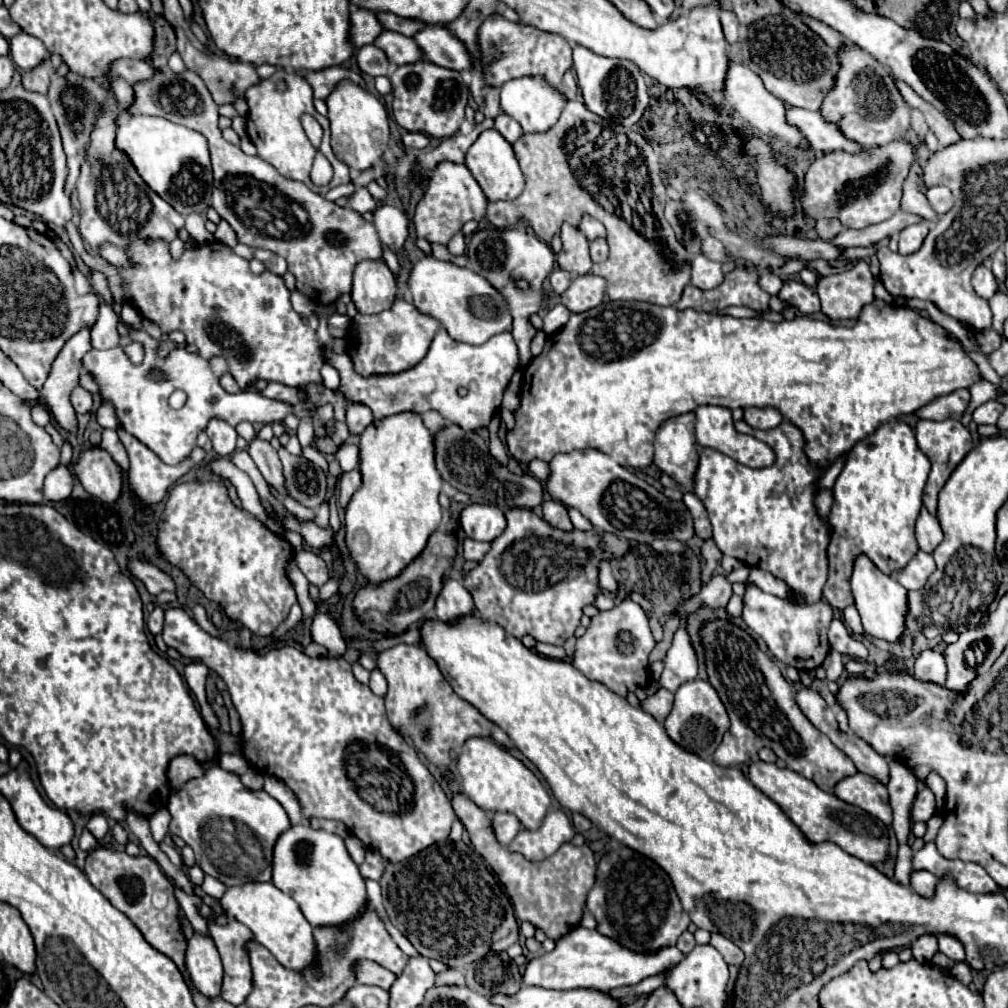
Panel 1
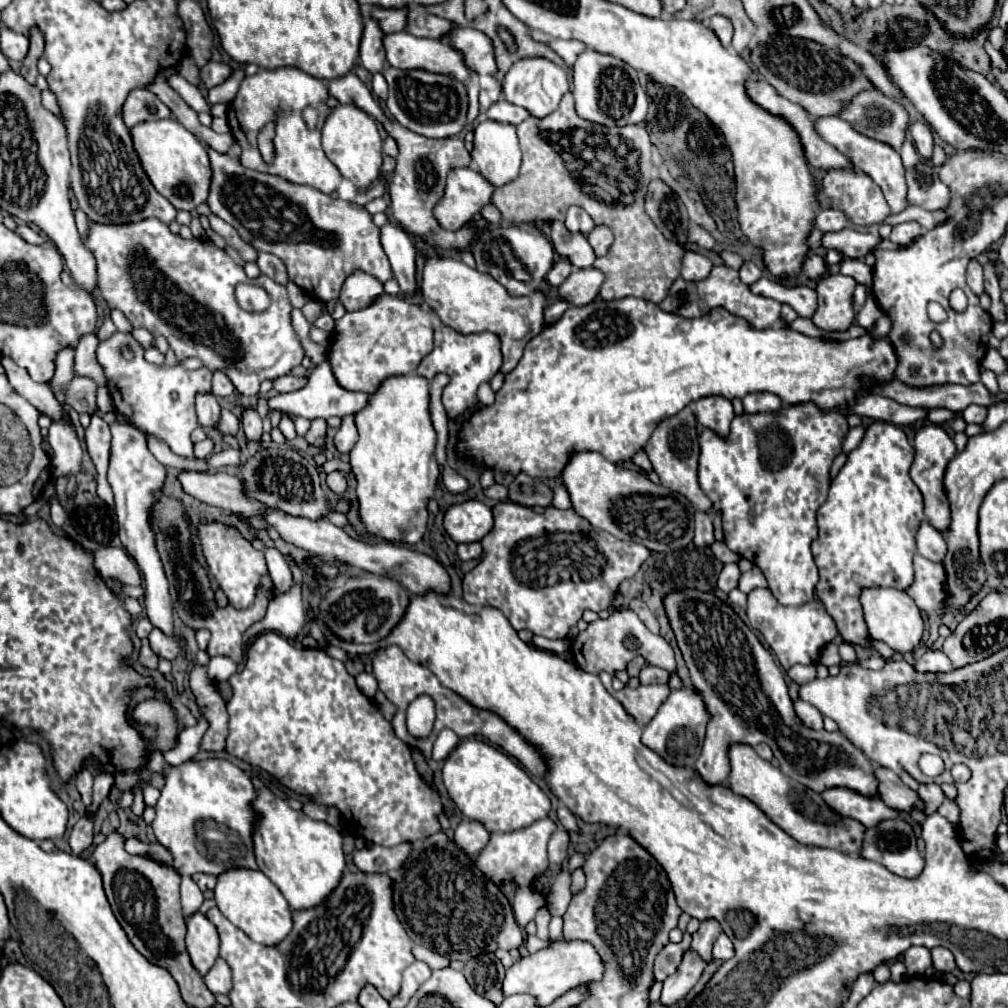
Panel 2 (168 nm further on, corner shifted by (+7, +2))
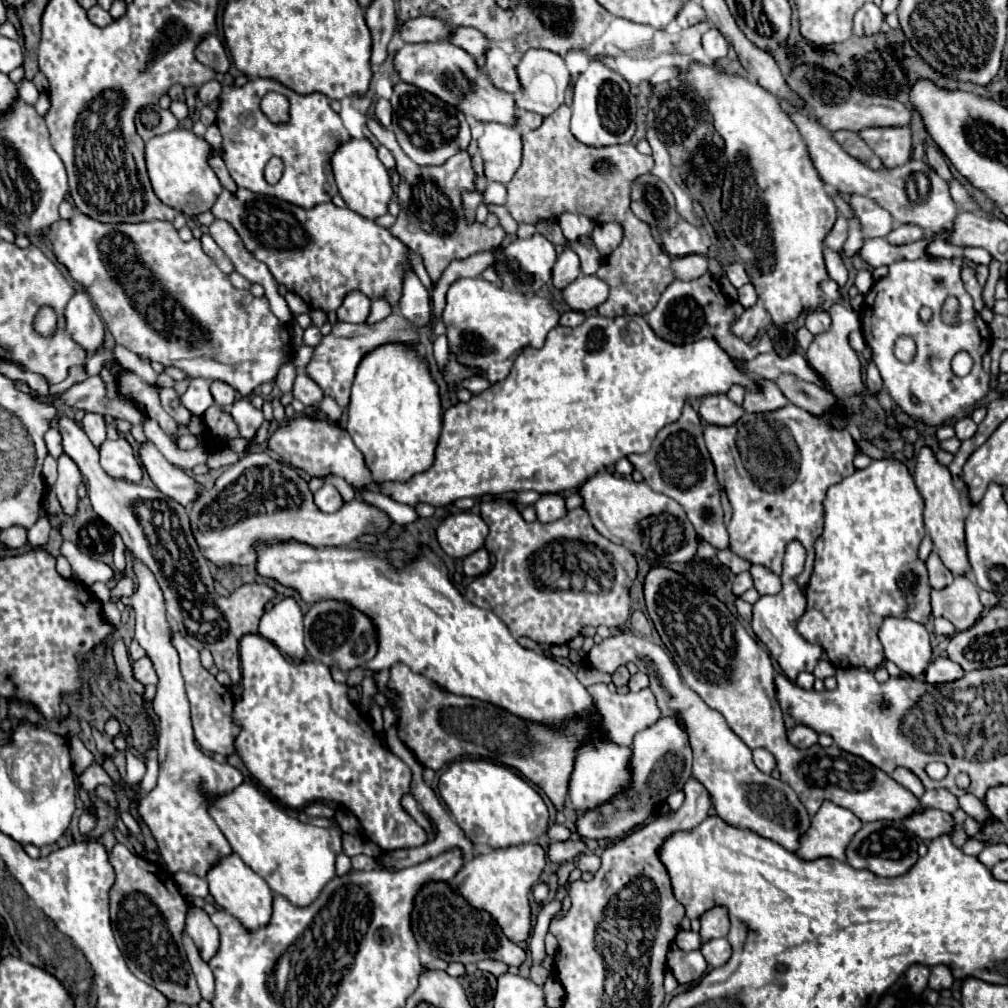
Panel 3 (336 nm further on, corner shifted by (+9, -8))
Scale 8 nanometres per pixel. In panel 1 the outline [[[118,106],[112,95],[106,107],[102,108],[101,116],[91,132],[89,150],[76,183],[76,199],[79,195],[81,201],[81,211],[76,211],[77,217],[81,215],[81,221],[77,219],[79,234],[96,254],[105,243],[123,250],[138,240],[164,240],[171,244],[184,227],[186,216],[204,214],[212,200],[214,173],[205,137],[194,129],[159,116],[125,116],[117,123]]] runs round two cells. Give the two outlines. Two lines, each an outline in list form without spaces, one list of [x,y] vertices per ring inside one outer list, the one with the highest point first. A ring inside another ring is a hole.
[[[112,95],[106,107],[102,108],[101,116],[91,132],[89,150],[76,183],[76,199],[79,195],[81,201],[81,211],[76,211],[77,217],[81,215],[81,221],[77,219],[79,234],[96,254],[105,243],[123,250],[138,240],[164,240],[171,244],[178,238],[186,218],[149,189],[125,152],[117,150],[115,136],[118,106],[118,101]]]
[[[125,116],[117,123],[116,148],[125,152],[137,174],[153,192],[183,216],[204,214],[212,200],[214,173],[205,137],[159,116]]]

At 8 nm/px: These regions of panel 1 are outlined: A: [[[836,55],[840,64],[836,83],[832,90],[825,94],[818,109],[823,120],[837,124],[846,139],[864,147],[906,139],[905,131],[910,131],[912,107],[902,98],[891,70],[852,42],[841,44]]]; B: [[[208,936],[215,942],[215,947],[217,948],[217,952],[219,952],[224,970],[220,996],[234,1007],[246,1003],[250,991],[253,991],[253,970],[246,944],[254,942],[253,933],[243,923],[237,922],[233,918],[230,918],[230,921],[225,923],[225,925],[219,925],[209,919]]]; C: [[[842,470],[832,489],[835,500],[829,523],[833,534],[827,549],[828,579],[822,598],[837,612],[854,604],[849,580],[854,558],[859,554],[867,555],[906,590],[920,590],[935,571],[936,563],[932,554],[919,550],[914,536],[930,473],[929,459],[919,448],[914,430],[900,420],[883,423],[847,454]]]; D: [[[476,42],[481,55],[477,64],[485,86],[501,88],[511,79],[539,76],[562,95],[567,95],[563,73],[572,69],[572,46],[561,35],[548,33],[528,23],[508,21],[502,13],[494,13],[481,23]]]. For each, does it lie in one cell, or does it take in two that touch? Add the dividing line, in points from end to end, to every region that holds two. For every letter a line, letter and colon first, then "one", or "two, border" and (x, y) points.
A: one
B: one
C: two, border (918, 549), (906, 563), (893, 574)
D: one

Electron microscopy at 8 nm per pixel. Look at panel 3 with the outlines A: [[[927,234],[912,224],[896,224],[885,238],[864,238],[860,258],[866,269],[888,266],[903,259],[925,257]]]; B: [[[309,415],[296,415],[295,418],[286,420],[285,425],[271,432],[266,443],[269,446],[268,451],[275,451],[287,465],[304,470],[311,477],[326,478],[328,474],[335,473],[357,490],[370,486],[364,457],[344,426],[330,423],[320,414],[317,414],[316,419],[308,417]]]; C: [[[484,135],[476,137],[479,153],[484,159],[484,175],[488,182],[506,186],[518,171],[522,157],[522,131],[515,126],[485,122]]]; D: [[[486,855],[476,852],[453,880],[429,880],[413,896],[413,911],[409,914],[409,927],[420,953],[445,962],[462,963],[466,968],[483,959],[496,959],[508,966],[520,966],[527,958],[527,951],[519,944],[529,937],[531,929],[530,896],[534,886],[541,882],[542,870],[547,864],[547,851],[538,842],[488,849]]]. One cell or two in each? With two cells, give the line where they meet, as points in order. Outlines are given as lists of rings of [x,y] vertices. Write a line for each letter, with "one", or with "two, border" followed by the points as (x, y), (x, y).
A: two, border (926, 237), (922, 237), (914, 242), (897, 245), (891, 244), (884, 238)
B: one
C: one
D: two, border (452, 880), (458, 891), (473, 906), (485, 910), (503, 933), (518, 944)

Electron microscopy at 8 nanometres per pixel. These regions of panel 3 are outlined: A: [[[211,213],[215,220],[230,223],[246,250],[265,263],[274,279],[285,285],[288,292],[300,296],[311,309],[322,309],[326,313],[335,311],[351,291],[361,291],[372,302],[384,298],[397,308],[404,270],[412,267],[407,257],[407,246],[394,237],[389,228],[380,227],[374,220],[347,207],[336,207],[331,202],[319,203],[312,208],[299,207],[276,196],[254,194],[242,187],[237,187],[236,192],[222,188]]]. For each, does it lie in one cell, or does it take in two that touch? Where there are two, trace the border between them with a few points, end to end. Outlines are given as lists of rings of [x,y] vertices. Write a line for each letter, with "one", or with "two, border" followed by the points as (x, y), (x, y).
A: one

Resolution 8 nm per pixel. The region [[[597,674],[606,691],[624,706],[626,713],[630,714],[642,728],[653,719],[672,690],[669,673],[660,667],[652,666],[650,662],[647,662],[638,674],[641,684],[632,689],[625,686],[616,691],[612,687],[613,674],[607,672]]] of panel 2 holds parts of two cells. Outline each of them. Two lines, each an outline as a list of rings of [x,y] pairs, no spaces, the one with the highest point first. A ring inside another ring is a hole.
[[[647,662],[642,668],[638,674],[638,679],[642,685],[670,684],[669,673],[660,667],[652,666],[650,662]]]
[[[607,672],[597,673],[598,678],[602,681],[606,691],[614,697],[614,699],[618,700],[624,706],[626,713],[630,714],[630,717],[633,717],[635,721],[637,721],[638,725],[642,728],[653,719],[654,715],[658,711],[660,705],[670,696],[672,687],[670,684],[650,684],[650,685],[638,685],[636,688],[632,688],[629,686],[623,687],[623,689],[615,690],[613,685],[613,674]]]

